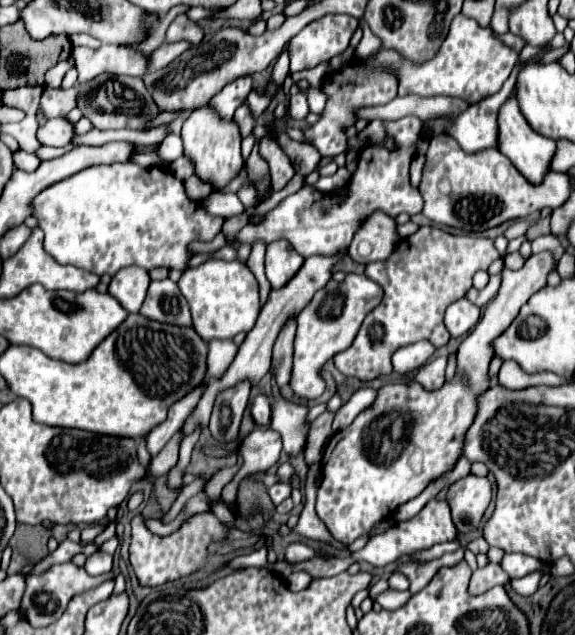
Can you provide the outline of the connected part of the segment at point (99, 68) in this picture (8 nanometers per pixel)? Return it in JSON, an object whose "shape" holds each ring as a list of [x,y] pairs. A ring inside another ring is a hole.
{"shape":[[[102,44],[100,48],[74,48],[78,84],[94,80],[98,74],[126,74],[126,76],[144,76],[146,58],[134,52],[134,46],[110,46]]]}

